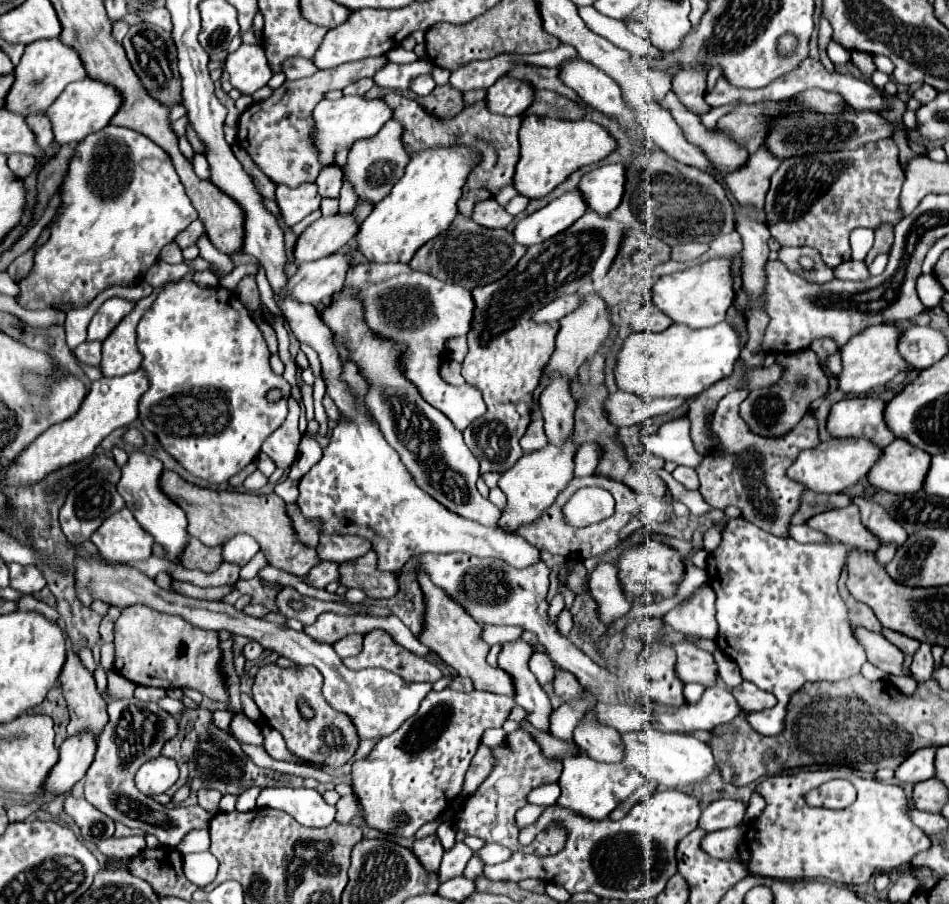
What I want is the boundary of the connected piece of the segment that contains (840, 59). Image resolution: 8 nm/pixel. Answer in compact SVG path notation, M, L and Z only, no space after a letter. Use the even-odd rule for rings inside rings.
M830 40L830 44L828 44L828 56L830 56L832 62L844 64L844 62L850 60L850 50L846 50L846 48L842 48L840 44L836 44L834 40Z

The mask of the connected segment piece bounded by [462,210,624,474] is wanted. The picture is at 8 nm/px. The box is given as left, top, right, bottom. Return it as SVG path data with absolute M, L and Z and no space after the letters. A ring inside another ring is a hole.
M588 210L580 220L576 220L570 228L560 232L558 236L552 236L550 240L542 244L528 246L522 260L516 264L514 270L510 270L502 280L496 280L496 284L480 286L472 290L474 296L474 320L470 324L468 332L468 354L462 362L462 376L468 384L476 386L486 402L486 414L474 424L470 424L464 430L464 442L472 450L472 454L480 460L480 472L504 472L514 466L514 462L522 456L520 438L524 436L530 414L532 414L532 390L538 386L538 380L542 378L542 370L548 364L554 348L554 336L560 330L559 321L546 324L538 324L532 320L532 314L538 312L538 308L544 308L550 304L550 300L556 300L562 294L576 294L580 288L594 282L594 278L604 276L614 262L614 256L618 254L618 242L622 240L624 226L616 220L610 220L608 216L598 216L596 212Z

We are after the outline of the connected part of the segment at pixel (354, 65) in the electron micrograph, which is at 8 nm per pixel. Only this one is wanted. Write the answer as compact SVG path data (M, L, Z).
M378 56L378 58L348 62L332 70L318 70L310 78L286 80L286 84L274 90L270 98L262 102L254 102L250 108L244 110L244 114L250 114L250 118L248 124L238 126L238 134L236 134L238 144L250 154L250 158L274 184L286 184L294 188L304 182L316 182L322 164L318 160L318 148L314 146L312 140L312 132L314 132L312 110L326 96L326 92L342 90L360 78L370 78L384 64L386 58Z

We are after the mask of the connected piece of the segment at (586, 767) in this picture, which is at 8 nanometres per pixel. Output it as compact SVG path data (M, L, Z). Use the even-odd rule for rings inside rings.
M574 752L572 756L562 758L562 764L564 764L564 770L558 780L562 796L558 804L572 808L578 814L588 816L592 820L608 818L608 814L644 782L644 778L638 776L638 772L634 772L634 768L626 768L626 776L618 778L618 768L624 768L624 764L598 762L598 760L592 760L586 752Z

